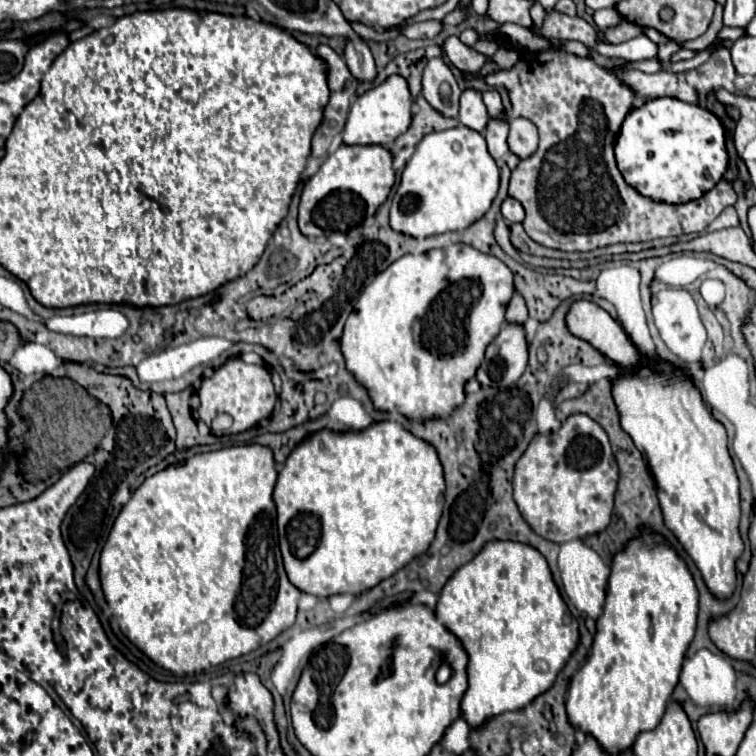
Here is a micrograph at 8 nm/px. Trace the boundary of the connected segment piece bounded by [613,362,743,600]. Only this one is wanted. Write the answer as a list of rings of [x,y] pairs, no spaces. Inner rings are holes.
[[[669,362],[639,364],[639,372],[631,378],[613,380],[613,398],[621,414],[621,426],[643,452],[649,470],[653,472],[665,526],[691,556],[709,592],[721,600],[729,598],[735,590],[735,562],[743,554],[743,540],[739,534],[739,480],[727,450],[725,426],[705,408],[701,394],[691,384],[689,376]]]

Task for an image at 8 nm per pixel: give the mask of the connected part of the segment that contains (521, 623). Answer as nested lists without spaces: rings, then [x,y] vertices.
[[[493,540],[489,544],[485,544],[485,548],[465,566],[461,566],[451,578],[449,582],[445,584],[445,588],[441,590],[439,594],[439,602],[437,602],[437,608],[435,608],[435,616],[437,620],[451,632],[457,636],[457,640],[461,642],[461,646],[465,648],[467,652],[467,690],[461,698],[461,718],[471,726],[471,728],[481,728],[483,724],[487,724],[493,716],[499,716],[503,712],[511,712],[511,710],[521,710],[525,708],[525,704],[529,704],[529,700],[535,700],[541,692],[547,692],[551,686],[553,686],[553,680],[557,678],[557,674],[563,670],[563,666],[567,664],[567,660],[571,658],[571,654],[575,652],[575,648],[579,646],[579,626],[577,626],[577,620],[571,616],[567,604],[563,602],[555,582],[553,582],[553,576],[551,576],[551,570],[547,566],[547,560],[541,556],[541,552],[537,552],[533,546],[527,546],[527,544],[521,544],[521,542],[501,542],[501,540]]]

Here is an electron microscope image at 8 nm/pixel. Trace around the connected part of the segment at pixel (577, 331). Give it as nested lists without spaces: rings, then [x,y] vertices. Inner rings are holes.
[[[579,300],[567,314],[567,326],[571,334],[591,342],[611,362],[621,368],[633,368],[641,362],[641,356],[627,332],[605,310],[589,300]]]

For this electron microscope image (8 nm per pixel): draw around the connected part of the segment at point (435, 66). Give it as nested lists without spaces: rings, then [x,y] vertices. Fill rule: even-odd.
[[[442,57],[433,58],[427,62],[425,72],[423,72],[423,90],[421,90],[421,94],[431,104],[431,108],[435,112],[441,112],[441,116],[449,116],[449,118],[458,117],[461,90],[459,90],[453,73]],[[443,82],[447,82],[451,86],[451,104],[449,106],[443,104],[441,94],[439,94],[439,88],[441,88]]]

